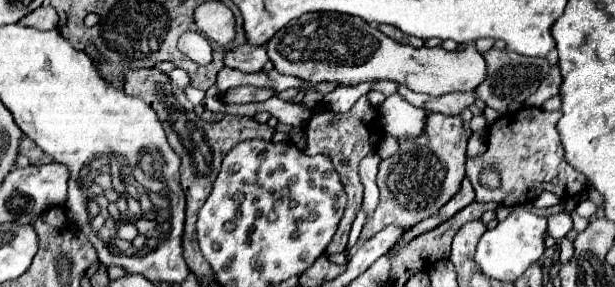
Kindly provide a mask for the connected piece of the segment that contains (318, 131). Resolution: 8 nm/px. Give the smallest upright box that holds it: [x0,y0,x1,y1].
[305,94,383,254]

